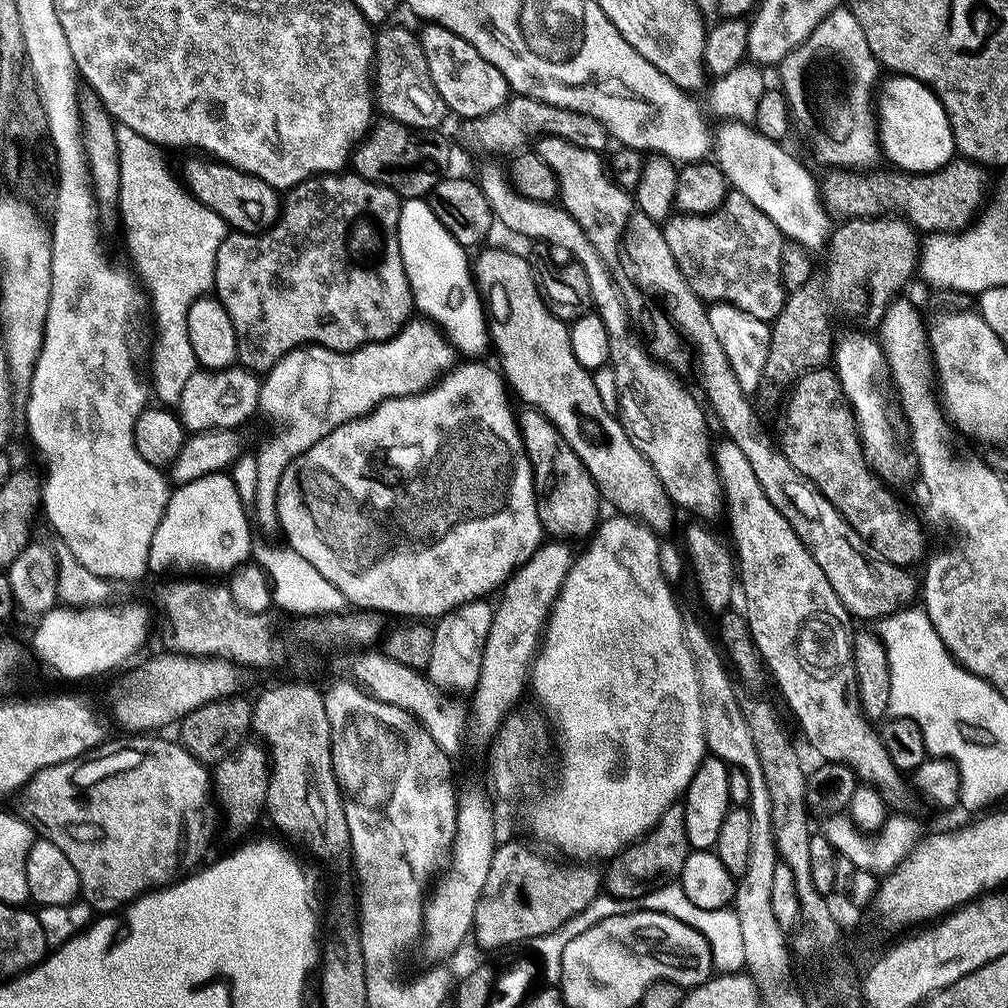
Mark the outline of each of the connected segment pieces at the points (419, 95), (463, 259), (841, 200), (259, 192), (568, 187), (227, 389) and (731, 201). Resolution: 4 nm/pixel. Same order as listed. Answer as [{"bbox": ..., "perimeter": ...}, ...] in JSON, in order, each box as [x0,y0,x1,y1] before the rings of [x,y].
[{"bbox":[374,26,450,131],"perimeter":[[[393,26],[387,27],[383,29],[376,37],[376,62],[374,65],[374,98],[376,101],[377,109],[380,109],[384,112],[382,113],[387,119],[391,119],[394,121],[398,121],[400,125],[410,126],[411,129],[418,129],[420,131],[439,131],[442,128],[442,124],[449,118],[450,113],[448,107],[446,106],[446,102],[444,102],[440,93],[438,93],[438,88],[433,82],[430,73],[430,66],[429,62],[426,59],[426,54],[424,49],[422,49],[421,42],[419,39],[419,35],[414,31],[413,33],[410,32],[406,28],[402,28],[400,26]]]},{"bbox":[400,199,490,358],"perimeter":[[[427,199],[404,200],[401,203],[400,249],[412,287],[415,311],[435,324],[461,357],[484,358],[488,348],[490,352],[490,321],[476,282],[469,249],[451,236],[435,216]]]},{"bbox":[822,159,990,234],"perimeter":[[[953,159],[942,171],[931,174],[888,171],[892,172],[870,176],[874,174],[865,174],[860,170],[832,170],[822,180],[824,206],[833,217],[840,216],[841,221],[874,220],[895,214],[906,218],[913,228],[924,234],[959,234],[977,219],[976,208],[985,207],[990,172],[971,160]]]},{"bbox":[182,158,282,236],"perimeter":[[[200,158],[204,160],[188,160],[184,164],[182,183],[198,202],[202,202],[214,214],[218,214],[233,233],[245,236],[259,236],[268,232],[280,221],[282,211],[282,196],[277,189],[256,176],[221,164],[215,158]]]},{"bbox":[534,136,634,266],"perimeter":[[[553,136],[543,137],[535,145],[534,151],[542,158],[542,162],[546,162],[546,166],[550,166],[550,170],[554,170],[560,180],[559,199],[562,207],[580,223],[594,250],[598,250],[598,254],[609,266],[621,263],[624,232],[634,215],[633,193],[620,187],[613,179],[609,165],[603,160],[605,157],[599,152],[582,150],[582,146],[574,146]]]},{"bbox":[176,366,261,435],"perimeter":[[[236,366],[218,373],[198,370],[182,390],[182,398],[176,405],[177,416],[191,435],[238,430],[259,411],[261,383],[261,379],[249,370],[244,376],[236,376]]]},{"bbox":[663,191,789,325],"perimeter":[[[729,191],[726,202],[717,212],[711,212],[708,216],[686,216],[676,214],[663,225],[666,243],[670,245],[670,254],[674,254],[674,262],[682,270],[686,282],[703,300],[705,305],[732,304],[738,310],[758,318],[762,323],[771,325],[784,310],[789,293],[784,287],[784,275],[782,274],[782,254],[786,243],[784,235],[746,198],[741,192]]]}]

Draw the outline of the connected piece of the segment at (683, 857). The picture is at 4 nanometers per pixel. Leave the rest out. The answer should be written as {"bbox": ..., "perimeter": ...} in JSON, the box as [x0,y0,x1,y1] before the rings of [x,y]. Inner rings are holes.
{"bbox":[602,802,693,900],"perimeter":[[[677,802],[659,824],[642,840],[629,844],[619,856],[607,865],[602,884],[616,900],[640,900],[653,890],[659,889],[665,882],[676,882],[683,877],[684,867],[693,851],[686,838],[686,814],[683,803]]]}

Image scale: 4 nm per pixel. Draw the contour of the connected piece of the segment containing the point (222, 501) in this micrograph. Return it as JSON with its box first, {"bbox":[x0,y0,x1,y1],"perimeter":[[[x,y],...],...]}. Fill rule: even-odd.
{"bbox":[149,472,254,574],"perimeter":[[[218,472],[177,487],[171,493],[168,509],[150,546],[149,573],[226,572],[232,574],[253,559],[252,528],[254,532],[249,509],[239,496],[231,475]]]}

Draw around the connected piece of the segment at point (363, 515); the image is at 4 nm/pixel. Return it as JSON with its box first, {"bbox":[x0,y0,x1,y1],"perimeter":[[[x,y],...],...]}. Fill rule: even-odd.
{"bbox":[278,362,546,622],"perimeter":[[[484,362],[465,364],[468,364],[465,368],[460,366],[449,372],[427,392],[387,400],[376,405],[369,416],[338,426],[338,430],[324,436],[322,442],[315,444],[305,456],[298,457],[282,478],[278,490],[278,510],[283,535],[288,535],[287,547],[306,558],[311,566],[317,567],[325,579],[333,584],[336,592],[344,588],[339,595],[345,596],[349,605],[357,609],[379,612],[389,617],[410,616],[406,618],[416,622],[435,622],[456,608],[483,601],[491,592],[499,593],[525,564],[536,557],[545,543],[546,533],[540,524],[537,504],[535,470],[524,444],[518,412],[512,409],[514,400],[506,387],[506,381],[495,367],[487,368]],[[376,453],[396,471],[392,476],[396,484],[383,484],[376,477],[376,472],[372,469],[372,459]]]}

